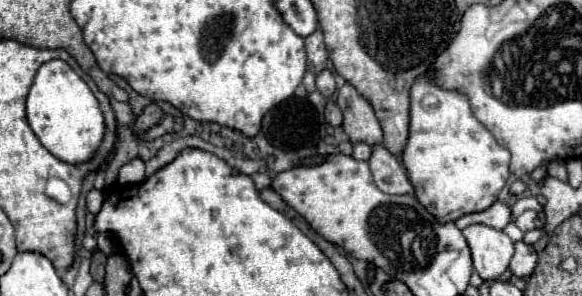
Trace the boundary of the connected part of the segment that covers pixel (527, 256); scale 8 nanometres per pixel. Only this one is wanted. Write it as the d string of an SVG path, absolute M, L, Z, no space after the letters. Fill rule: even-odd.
M518 241L516 243L516 253L510 261L510 271L512 271L514 277L526 279L528 275L532 275L534 267L536 267L536 261L538 261L538 255L536 255L534 247L526 245L524 241Z

